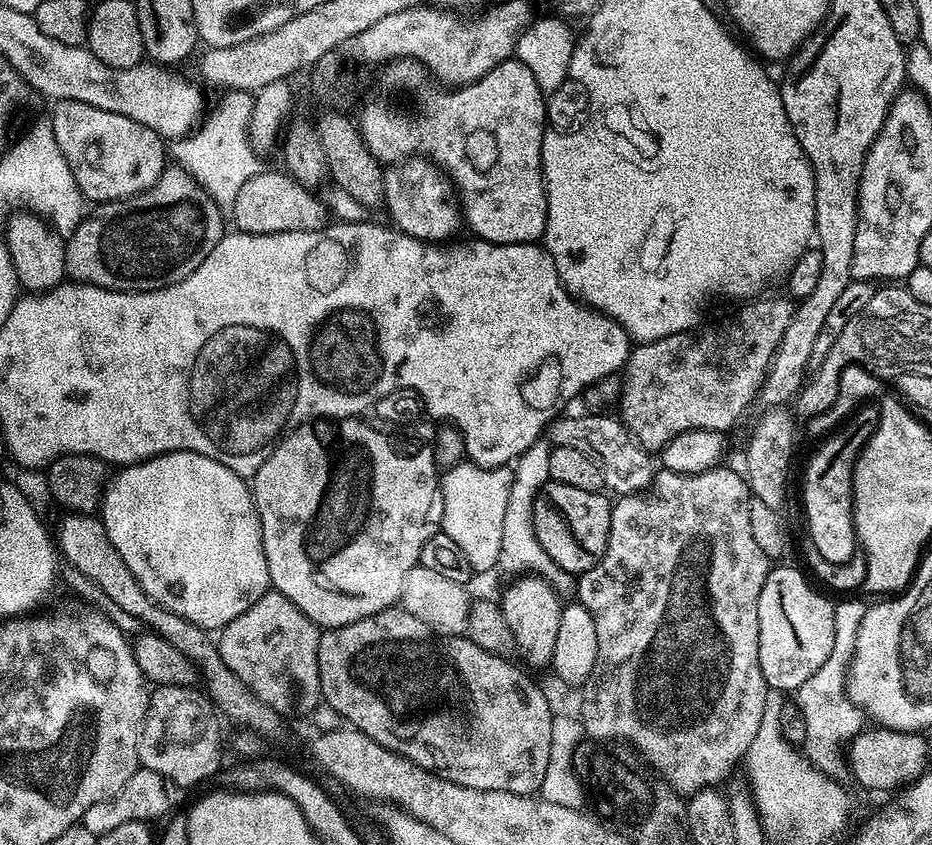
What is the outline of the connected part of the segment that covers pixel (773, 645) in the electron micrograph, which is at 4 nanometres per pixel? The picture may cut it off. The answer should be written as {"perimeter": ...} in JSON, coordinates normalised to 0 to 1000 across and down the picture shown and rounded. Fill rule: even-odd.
{"perimeter":[[[833,672],[825,676],[813,708],[813,783],[825,814],[850,821],[861,812],[895,769],[895,715],[867,692],[868,683],[854,672]]]}

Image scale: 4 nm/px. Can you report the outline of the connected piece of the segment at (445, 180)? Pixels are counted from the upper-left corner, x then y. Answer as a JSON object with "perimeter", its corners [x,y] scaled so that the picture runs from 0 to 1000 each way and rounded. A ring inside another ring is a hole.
{"perimeter":[[[433,187],[422,193],[412,206],[412,239],[414,251],[421,254],[420,264],[446,284],[481,286],[494,265],[496,270],[496,246],[487,231],[487,218],[476,199],[462,188]]]}

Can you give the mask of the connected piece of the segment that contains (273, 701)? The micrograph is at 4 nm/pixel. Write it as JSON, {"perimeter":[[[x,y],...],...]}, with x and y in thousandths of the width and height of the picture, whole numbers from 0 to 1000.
{"perimeter":[[[289,698],[273,712],[273,717],[268,717],[268,722],[255,727],[251,736],[235,744],[234,761],[242,788],[247,788],[247,793],[251,793],[251,798],[255,798],[255,802],[260,802],[260,807],[281,826],[281,831],[312,850],[317,843],[334,845],[344,832],[341,802],[343,749],[339,737],[328,731],[311,708]]]}

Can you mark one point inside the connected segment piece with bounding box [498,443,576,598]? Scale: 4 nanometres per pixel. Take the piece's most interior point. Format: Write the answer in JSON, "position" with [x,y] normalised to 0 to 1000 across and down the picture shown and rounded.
{"position":[560,653]}

